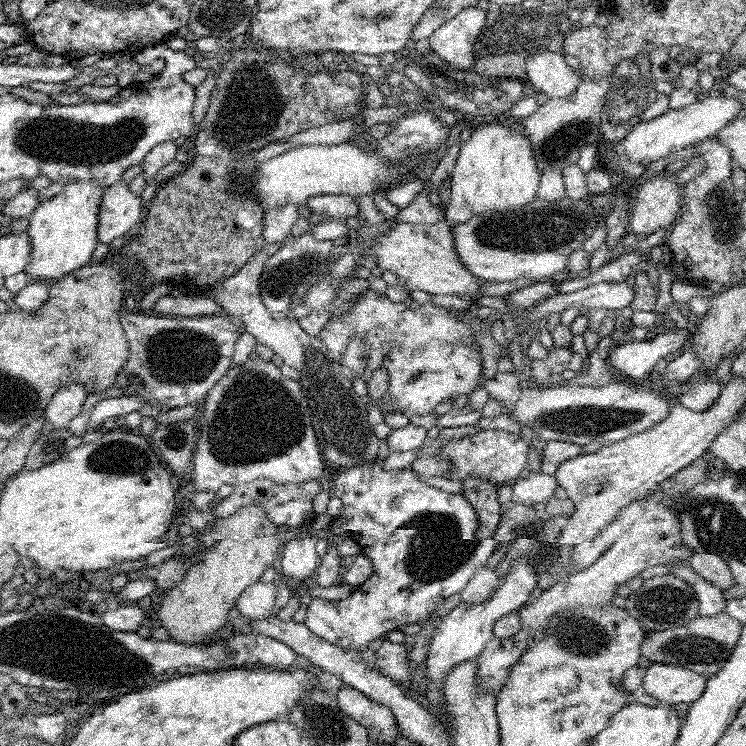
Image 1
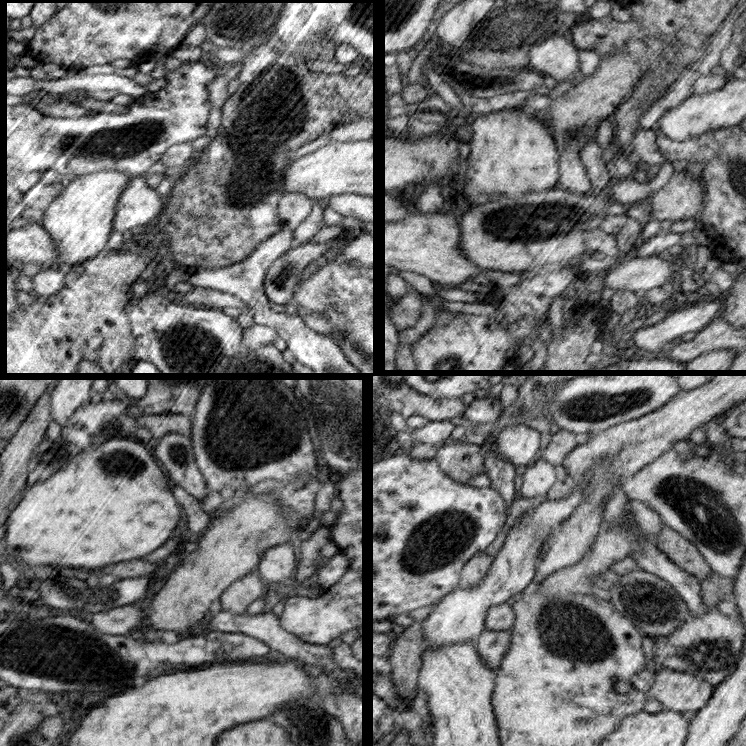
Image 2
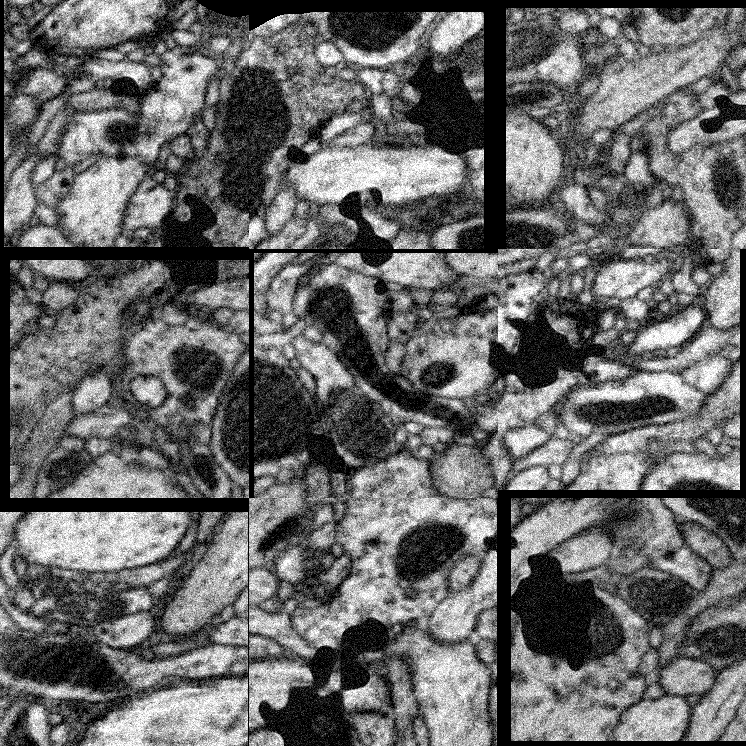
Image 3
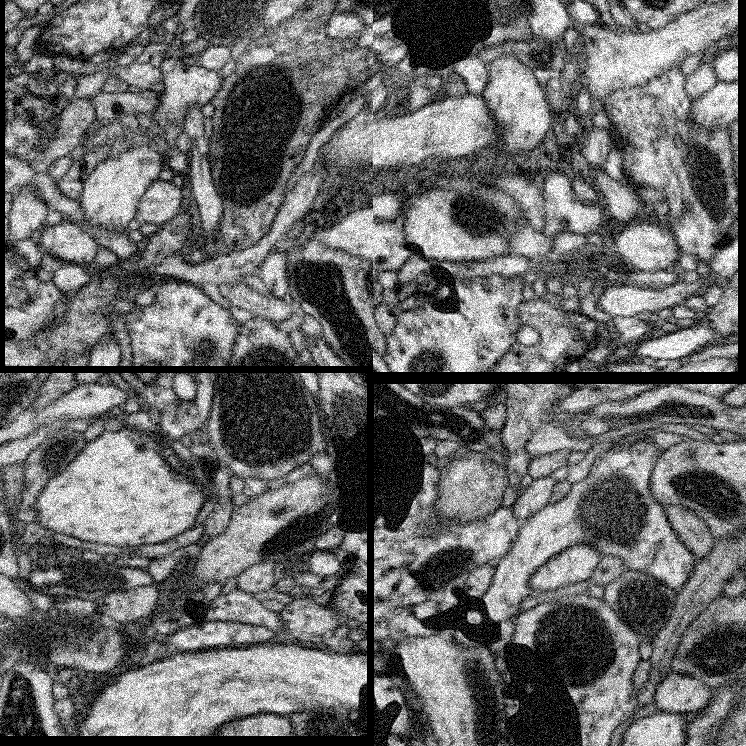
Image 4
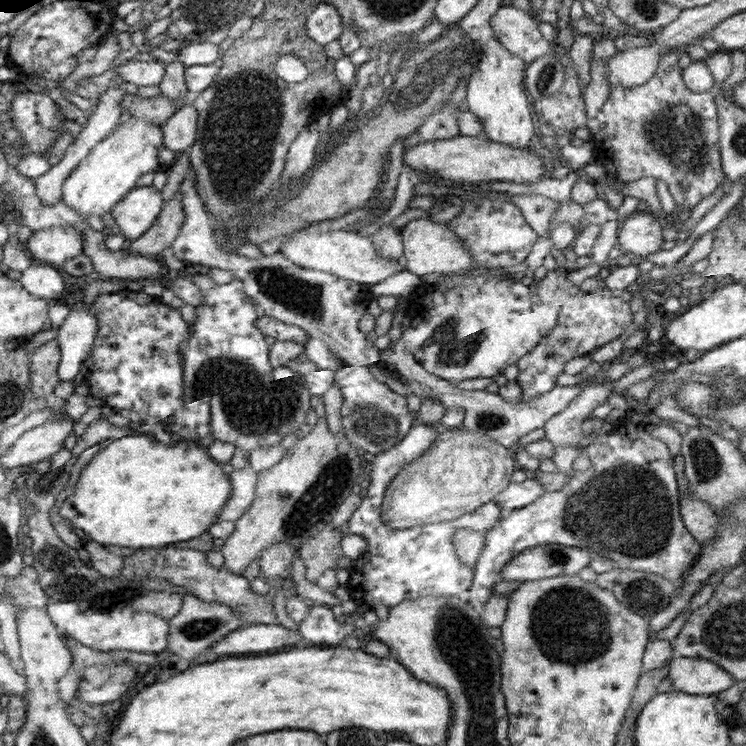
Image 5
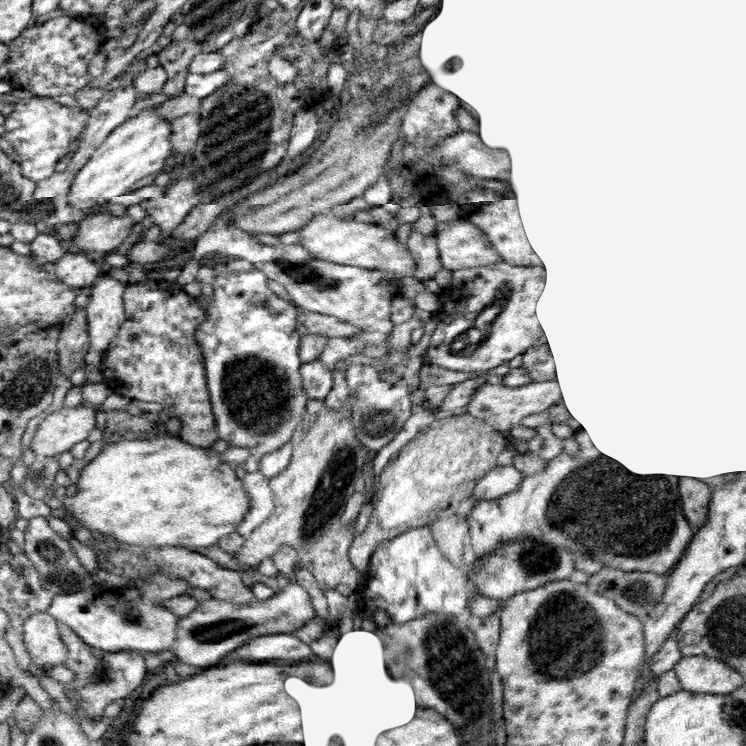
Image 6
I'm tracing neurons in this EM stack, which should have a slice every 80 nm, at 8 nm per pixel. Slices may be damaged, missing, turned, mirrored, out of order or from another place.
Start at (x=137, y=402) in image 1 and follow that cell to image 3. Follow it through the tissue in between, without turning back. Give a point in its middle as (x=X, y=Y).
(x=103, y=424)

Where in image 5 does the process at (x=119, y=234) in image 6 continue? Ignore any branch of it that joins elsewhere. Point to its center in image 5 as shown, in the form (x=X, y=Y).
(x=53, y=247)

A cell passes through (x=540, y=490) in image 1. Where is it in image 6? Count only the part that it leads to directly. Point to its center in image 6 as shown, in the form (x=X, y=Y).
(x=499, y=482)

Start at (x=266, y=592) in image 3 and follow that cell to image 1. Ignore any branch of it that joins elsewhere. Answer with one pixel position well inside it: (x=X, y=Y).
(x=257, y=603)

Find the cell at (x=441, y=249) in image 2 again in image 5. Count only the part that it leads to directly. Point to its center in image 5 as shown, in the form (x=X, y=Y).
(x=350, y=254)

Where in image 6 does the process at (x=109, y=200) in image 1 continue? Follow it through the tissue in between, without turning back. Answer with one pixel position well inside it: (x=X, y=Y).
(x=168, y=207)

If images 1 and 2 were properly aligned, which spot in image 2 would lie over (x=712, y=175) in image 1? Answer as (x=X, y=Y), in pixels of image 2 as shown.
(x=738, y=161)

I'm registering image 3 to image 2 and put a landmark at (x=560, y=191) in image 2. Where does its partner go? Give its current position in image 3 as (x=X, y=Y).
(x=559, y=209)

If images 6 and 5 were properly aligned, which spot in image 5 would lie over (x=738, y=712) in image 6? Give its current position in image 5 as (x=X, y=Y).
(x=734, y=712)

